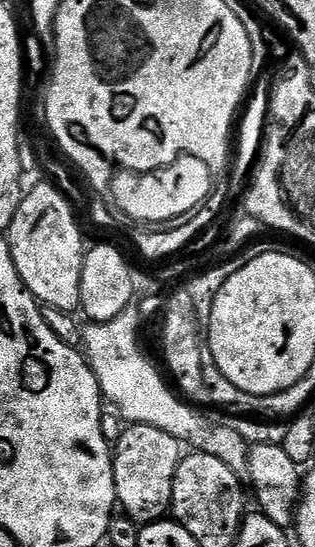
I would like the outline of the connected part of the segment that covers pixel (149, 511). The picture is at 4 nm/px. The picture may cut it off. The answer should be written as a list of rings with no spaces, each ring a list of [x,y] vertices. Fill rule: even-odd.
[[[129,424],[115,442],[113,477],[120,511],[138,526],[152,524],[170,511],[171,486],[183,455],[182,441],[146,424]]]

